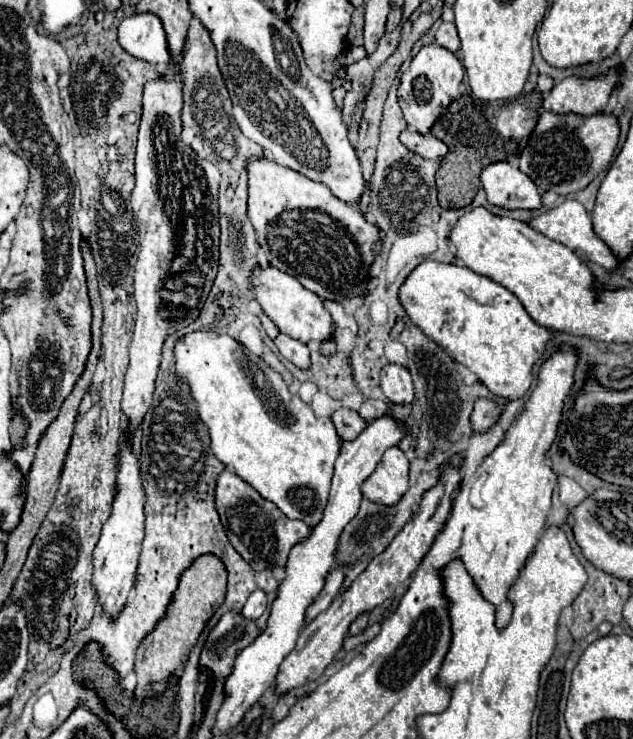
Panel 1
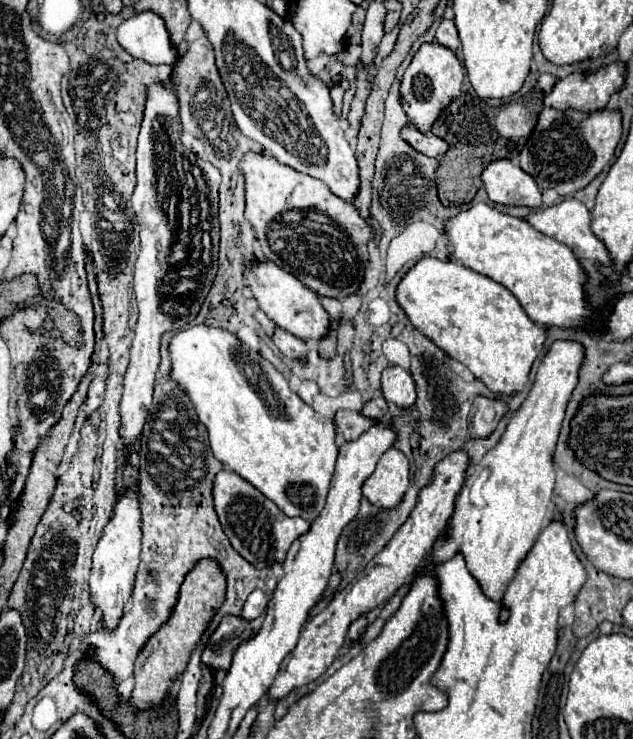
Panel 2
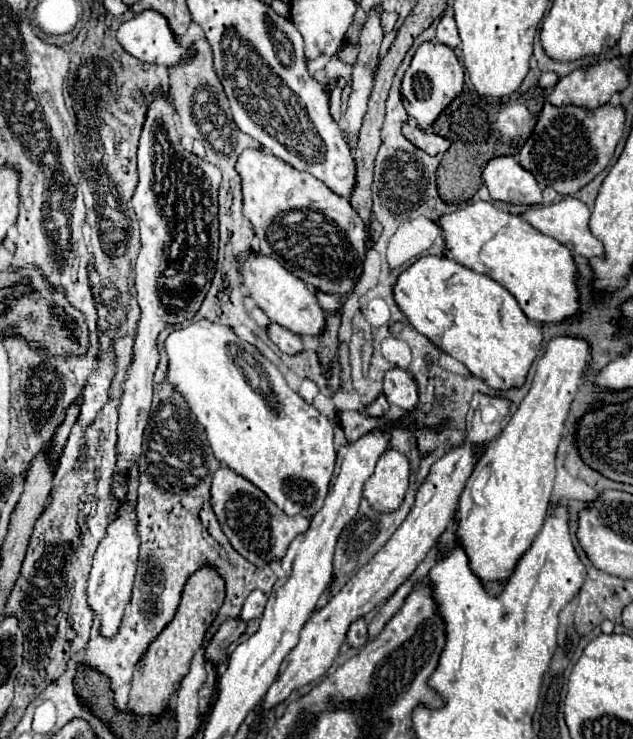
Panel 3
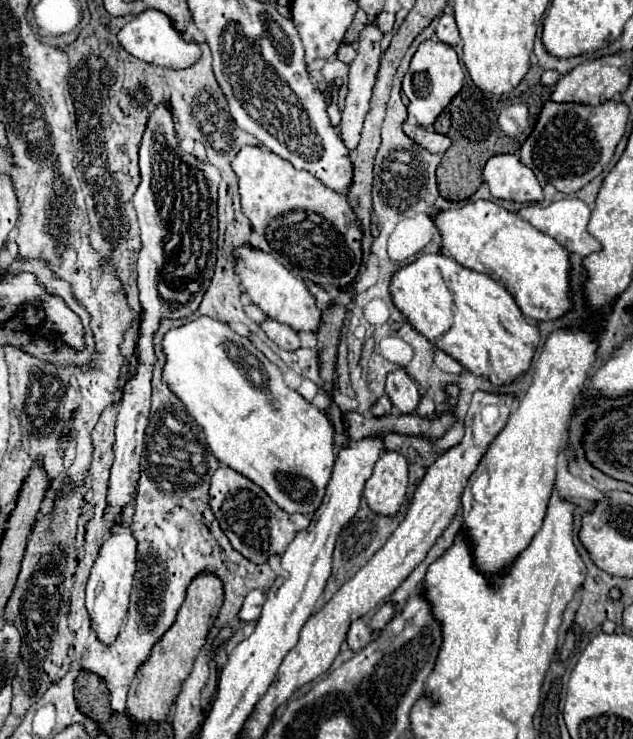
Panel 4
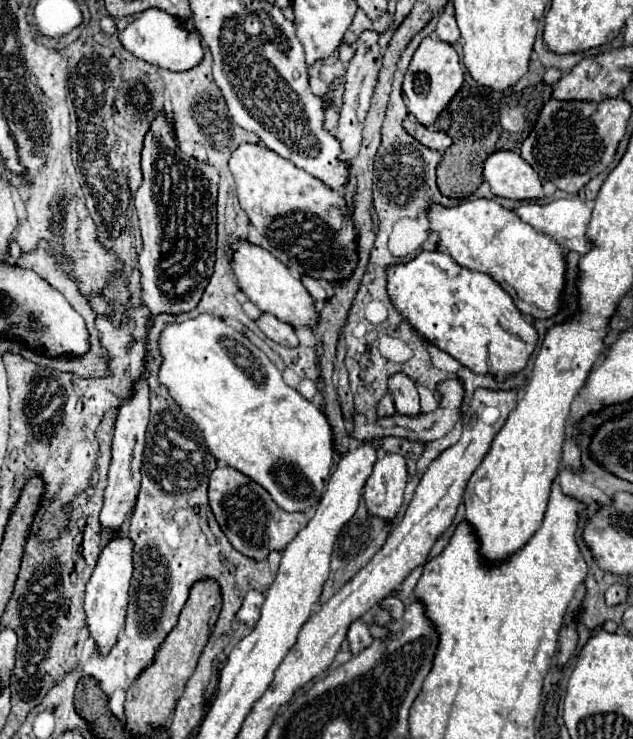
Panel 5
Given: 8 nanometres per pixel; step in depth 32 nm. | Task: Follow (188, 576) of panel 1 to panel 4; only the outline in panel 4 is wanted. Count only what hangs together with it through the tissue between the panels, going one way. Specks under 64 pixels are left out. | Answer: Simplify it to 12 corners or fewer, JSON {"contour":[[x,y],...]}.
{"contour":[[200,572],[130,684],[134,722],[162,722],[204,646],[222,580]]}

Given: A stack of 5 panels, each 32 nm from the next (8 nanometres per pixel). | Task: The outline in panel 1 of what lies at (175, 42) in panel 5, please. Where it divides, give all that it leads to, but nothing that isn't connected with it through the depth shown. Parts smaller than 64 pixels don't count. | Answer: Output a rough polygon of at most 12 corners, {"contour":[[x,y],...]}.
{"contour":[[132,14],[118,26],[124,50],[150,64],[170,52],[158,16]]}

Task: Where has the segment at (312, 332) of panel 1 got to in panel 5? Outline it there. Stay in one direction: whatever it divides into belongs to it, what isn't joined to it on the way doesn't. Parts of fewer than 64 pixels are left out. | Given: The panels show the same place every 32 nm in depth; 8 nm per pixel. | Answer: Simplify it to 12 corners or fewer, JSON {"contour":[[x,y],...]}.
{"contour":[[236,242],[240,290],[286,324],[314,328],[318,310],[280,260]]}

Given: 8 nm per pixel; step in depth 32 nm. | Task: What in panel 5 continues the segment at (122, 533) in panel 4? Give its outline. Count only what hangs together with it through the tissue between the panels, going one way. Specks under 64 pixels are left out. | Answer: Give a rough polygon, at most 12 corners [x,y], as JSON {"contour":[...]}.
{"contour":[[134,544],[102,548],[86,584],[88,630],[104,654],[124,626]]}

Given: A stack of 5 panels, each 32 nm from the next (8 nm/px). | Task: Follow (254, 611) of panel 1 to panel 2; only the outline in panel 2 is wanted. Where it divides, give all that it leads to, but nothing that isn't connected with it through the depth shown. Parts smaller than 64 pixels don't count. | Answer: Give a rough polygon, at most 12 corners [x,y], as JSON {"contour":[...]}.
{"contour":[[254,590],[244,604],[242,616],[254,620],[264,614],[268,598]]}

